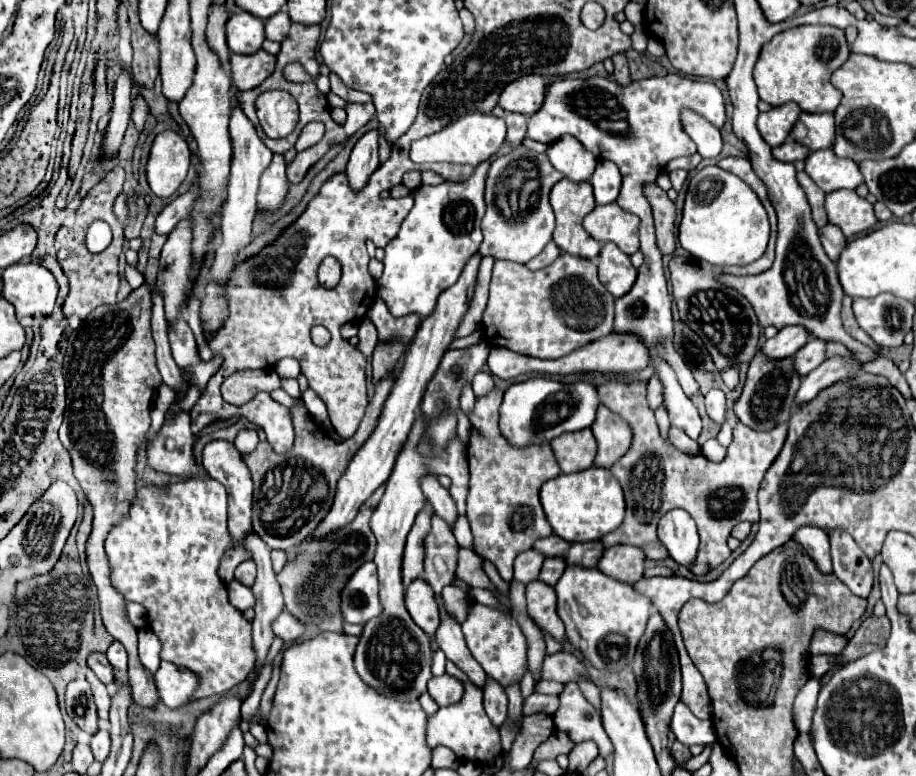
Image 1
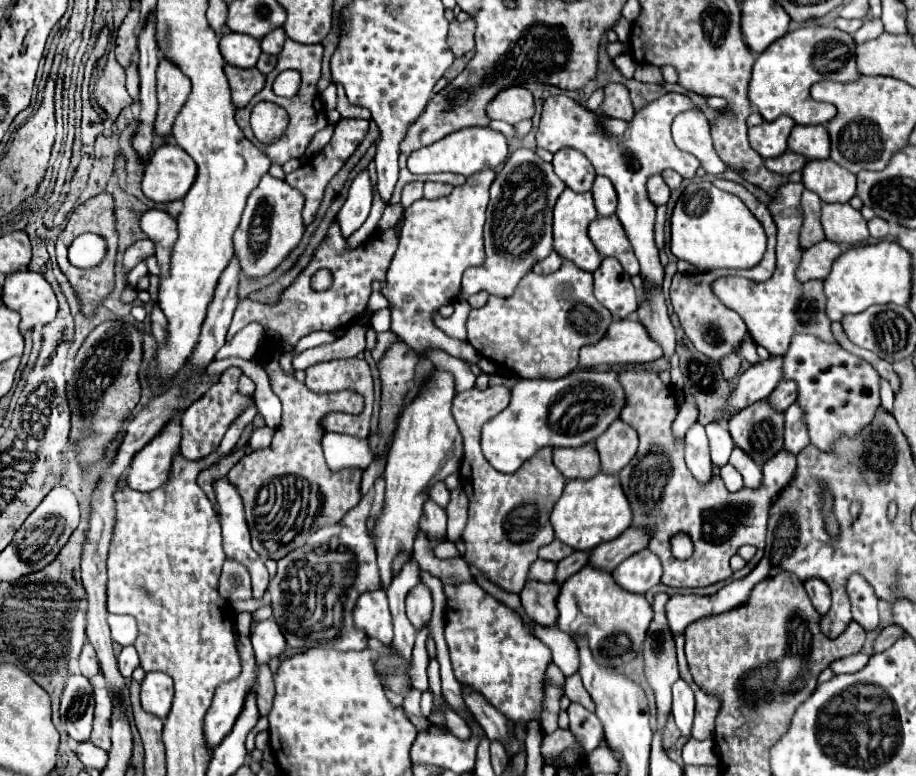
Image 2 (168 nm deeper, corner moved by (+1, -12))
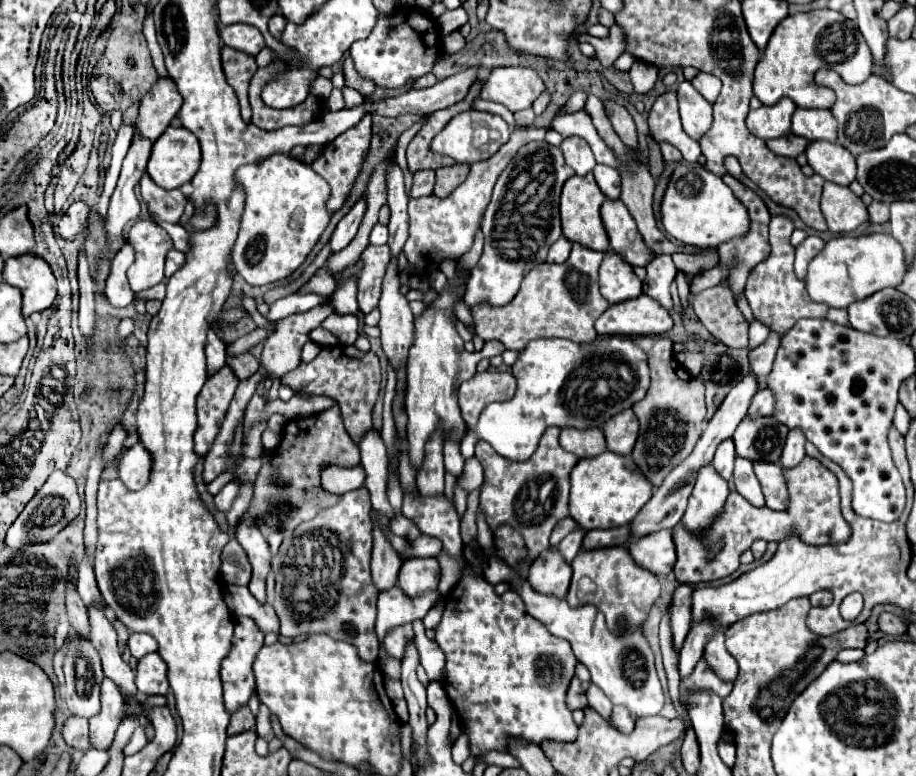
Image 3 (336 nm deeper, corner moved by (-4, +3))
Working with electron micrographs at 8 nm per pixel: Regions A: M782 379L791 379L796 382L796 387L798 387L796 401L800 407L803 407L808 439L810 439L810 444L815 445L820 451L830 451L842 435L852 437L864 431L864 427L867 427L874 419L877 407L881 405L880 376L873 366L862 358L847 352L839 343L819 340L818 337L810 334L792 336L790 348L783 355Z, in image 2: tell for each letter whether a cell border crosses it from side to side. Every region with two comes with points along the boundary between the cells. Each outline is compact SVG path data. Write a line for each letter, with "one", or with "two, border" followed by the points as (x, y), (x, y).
A: one

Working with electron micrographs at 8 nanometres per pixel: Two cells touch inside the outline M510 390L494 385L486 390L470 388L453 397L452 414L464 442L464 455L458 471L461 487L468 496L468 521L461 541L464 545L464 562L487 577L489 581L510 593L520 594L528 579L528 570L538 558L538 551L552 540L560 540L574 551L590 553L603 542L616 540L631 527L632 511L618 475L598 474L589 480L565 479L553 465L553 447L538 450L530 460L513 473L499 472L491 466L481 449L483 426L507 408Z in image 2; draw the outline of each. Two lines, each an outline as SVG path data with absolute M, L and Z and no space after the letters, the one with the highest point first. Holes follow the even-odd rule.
M494 385L486 390L470 388L453 397L452 414L464 442L464 455L458 471L461 487L468 496L468 521L461 541L464 562L510 593L520 594L528 570L538 551L555 539L550 522L551 510L559 500L568 479L553 465L553 447L538 450L513 473L499 472L491 466L481 449L483 426L507 408L510 390Z
M598 474L589 480L572 479L551 510L550 522L556 540L574 551L590 553L603 542L616 540L631 527L632 511L618 475Z

